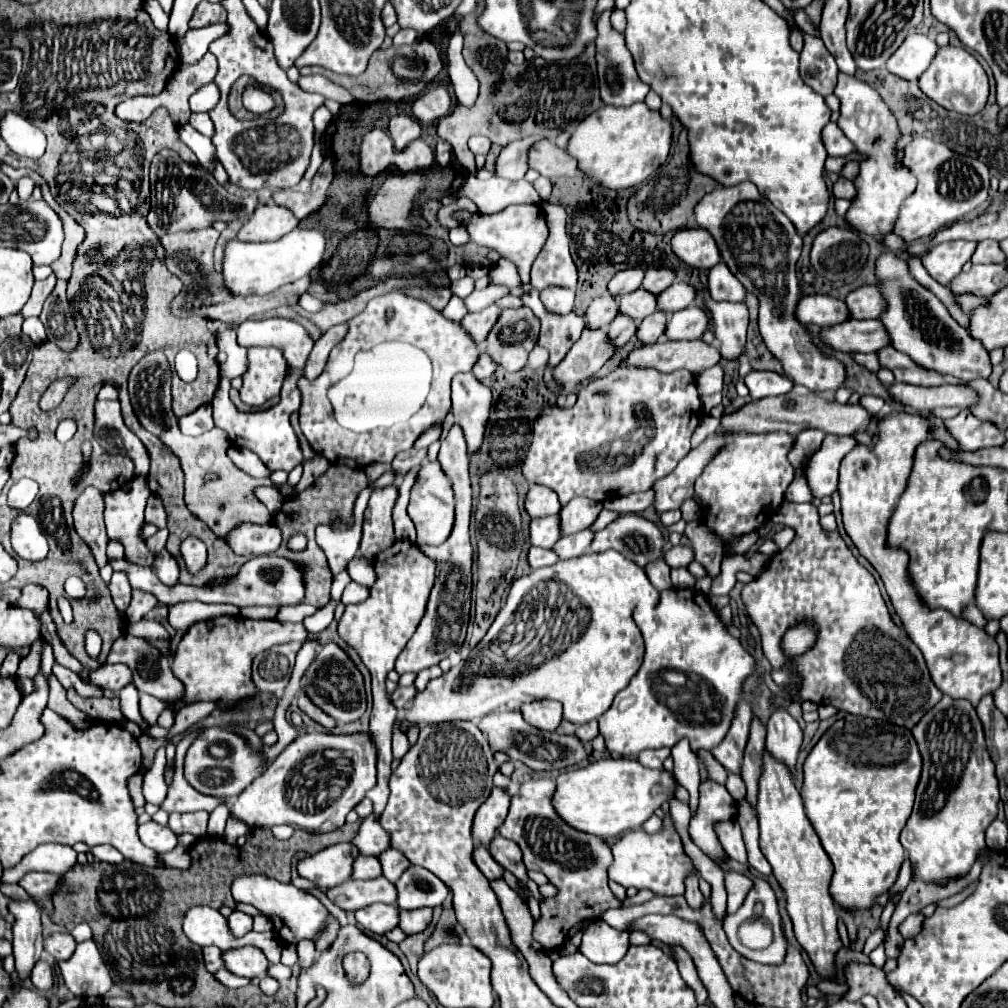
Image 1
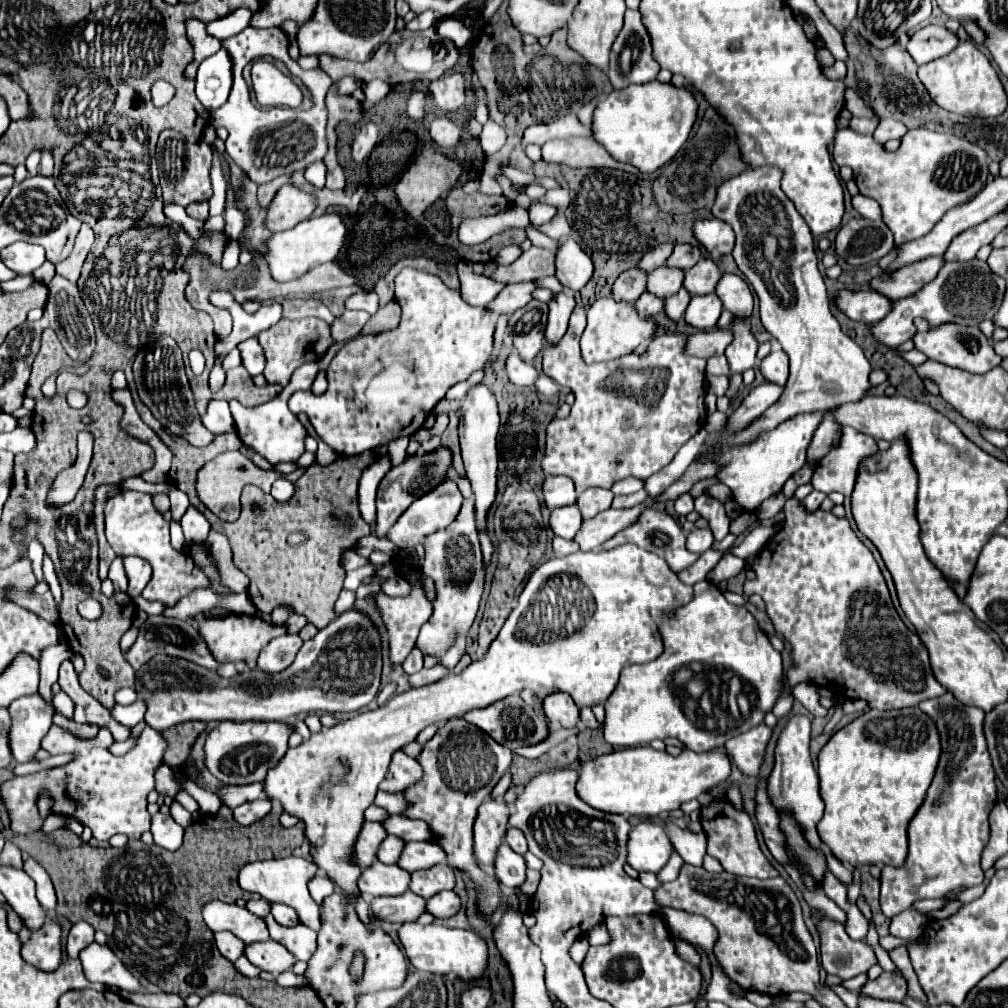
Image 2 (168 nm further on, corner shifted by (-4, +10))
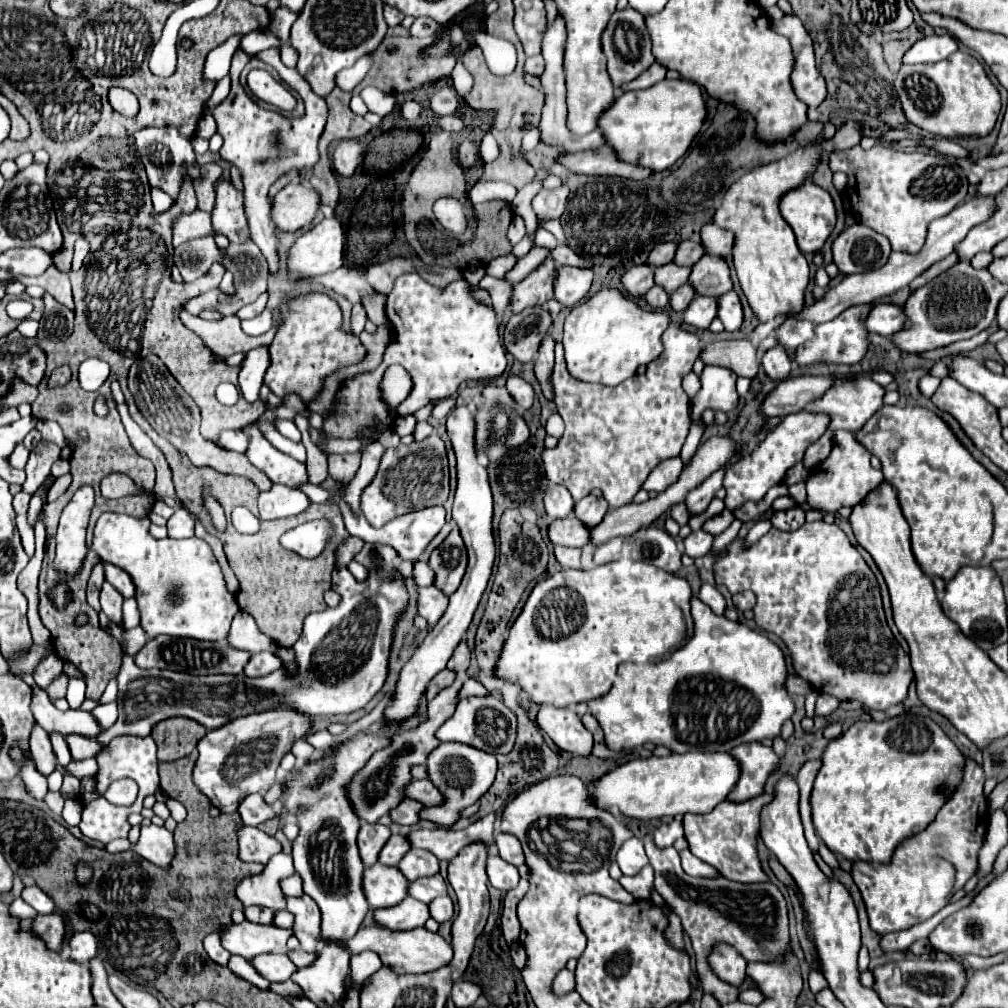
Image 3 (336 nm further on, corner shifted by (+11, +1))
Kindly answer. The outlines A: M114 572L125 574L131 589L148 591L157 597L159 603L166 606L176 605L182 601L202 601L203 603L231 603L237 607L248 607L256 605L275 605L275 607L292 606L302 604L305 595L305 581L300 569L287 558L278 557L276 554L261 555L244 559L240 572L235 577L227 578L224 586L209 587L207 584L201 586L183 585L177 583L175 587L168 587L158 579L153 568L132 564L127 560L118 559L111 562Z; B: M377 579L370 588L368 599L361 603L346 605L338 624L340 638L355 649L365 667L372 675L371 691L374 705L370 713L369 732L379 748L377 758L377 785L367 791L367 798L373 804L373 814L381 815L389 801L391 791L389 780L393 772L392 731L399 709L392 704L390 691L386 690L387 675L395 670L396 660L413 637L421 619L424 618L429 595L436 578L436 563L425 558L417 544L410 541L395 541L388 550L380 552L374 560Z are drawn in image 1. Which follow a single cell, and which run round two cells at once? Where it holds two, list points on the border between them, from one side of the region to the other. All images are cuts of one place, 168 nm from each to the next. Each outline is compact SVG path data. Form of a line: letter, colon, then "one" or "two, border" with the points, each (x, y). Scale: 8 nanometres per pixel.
A: one
B: one

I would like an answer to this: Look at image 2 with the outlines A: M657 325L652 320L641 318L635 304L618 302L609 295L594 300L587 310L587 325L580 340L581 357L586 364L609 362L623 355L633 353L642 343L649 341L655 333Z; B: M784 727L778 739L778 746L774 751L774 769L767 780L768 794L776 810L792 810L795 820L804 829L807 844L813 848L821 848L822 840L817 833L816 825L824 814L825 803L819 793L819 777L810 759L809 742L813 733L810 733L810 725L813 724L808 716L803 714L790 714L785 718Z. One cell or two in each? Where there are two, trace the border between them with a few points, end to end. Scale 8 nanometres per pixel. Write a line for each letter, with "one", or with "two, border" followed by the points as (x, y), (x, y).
A: one
B: one

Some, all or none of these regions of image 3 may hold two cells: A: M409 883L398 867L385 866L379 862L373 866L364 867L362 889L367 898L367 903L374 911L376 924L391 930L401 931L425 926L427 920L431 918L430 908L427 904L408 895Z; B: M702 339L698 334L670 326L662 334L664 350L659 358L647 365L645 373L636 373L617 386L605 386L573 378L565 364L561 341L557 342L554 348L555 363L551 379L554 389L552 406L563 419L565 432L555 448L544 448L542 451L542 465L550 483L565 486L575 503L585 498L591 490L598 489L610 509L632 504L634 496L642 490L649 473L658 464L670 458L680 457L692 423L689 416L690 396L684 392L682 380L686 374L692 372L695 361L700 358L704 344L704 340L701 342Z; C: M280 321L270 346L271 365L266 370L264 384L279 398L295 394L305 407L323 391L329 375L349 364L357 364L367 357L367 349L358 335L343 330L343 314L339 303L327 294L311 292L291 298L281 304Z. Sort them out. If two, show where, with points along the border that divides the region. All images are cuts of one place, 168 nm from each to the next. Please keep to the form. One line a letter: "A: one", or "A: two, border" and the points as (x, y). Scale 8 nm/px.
A: two, border (408, 895), (399, 903), (390, 907), (375, 908), (373, 910)
B: one
C: one

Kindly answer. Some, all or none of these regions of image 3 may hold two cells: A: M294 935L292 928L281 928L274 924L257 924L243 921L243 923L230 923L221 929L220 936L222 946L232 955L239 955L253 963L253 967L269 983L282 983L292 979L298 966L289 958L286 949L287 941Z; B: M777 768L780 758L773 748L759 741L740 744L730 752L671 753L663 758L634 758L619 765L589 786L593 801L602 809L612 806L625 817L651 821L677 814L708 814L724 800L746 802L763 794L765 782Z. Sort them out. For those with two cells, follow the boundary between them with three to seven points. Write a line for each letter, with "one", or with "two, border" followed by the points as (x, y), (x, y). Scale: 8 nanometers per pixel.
A: two, border (286, 950), (260, 953), (249, 960)
B: two, border (730, 752), (740, 765), (740, 775), (728, 793), (728, 798)

